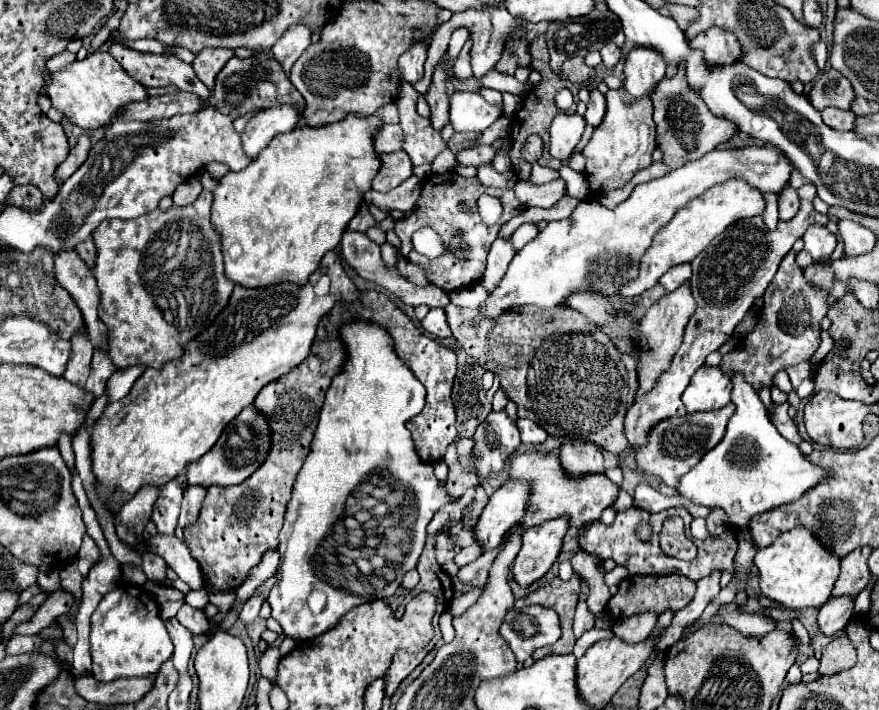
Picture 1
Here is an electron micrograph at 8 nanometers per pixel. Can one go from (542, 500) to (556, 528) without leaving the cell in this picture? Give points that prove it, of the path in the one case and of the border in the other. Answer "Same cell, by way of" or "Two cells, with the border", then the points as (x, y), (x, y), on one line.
Two cells, with the border (521, 531), (543, 523), (543, 521), (563, 515), (569, 516), (570, 526)

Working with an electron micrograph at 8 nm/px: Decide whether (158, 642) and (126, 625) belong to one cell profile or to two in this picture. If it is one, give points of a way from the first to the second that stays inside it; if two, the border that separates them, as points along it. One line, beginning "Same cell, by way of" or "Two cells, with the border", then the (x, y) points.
Same cell, by way of (142, 630)

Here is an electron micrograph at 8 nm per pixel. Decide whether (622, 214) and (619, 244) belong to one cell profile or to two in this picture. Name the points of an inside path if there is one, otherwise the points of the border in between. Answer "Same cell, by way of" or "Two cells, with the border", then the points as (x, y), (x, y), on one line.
Same cell, by way of (617, 229)

